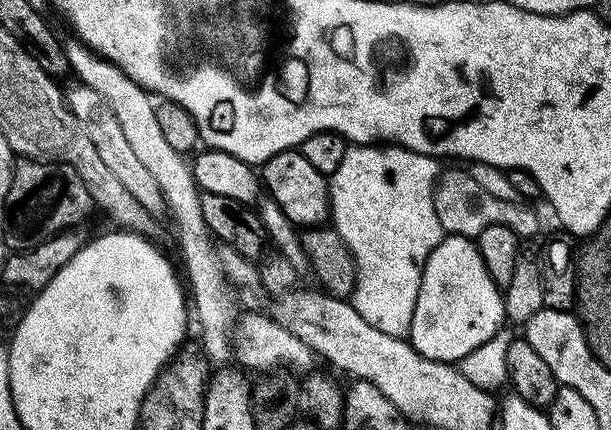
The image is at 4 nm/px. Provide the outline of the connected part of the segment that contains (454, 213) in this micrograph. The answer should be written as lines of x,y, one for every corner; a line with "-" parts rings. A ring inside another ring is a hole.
444,168
440,172
438,181
435,182
437,219
441,223
444,234
452,237
474,239
481,231
485,231
485,227
493,223
501,223
512,229
520,239
527,239
539,229
539,217
527,205
530,204
493,199
493,195
489,195
489,191
484,191
477,183
477,179
473,179
473,175
466,168

